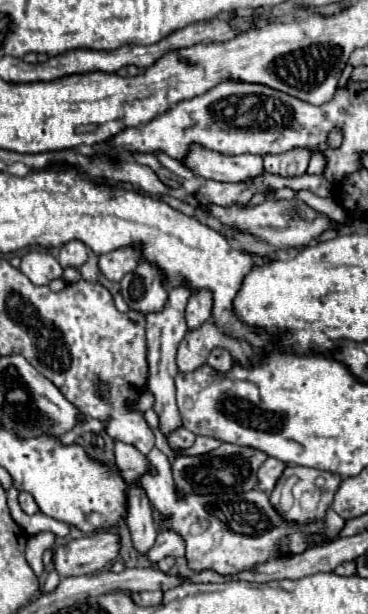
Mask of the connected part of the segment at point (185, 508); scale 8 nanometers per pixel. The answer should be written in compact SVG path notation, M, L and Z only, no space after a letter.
M156 447L148 453L148 459L158 469L156 475L144 475L142 487L150 499L150 505L156 513L170 515L166 523L158 523L160 529L172 529L180 533L186 541L186 559L190 569L214 569L222 575L230 575L236 571L250 569L256 563L268 561L280 553L302 553L310 545L306 543L306 533L324 533L328 539L334 539L338 531L344 527L344 519L336 511L328 511L324 523L310 523L304 527L286 523L276 509L270 505L268 495L262 491L248 493L224 493L224 495L190 495L186 499L178 499L174 493L172 471L166 455Z

